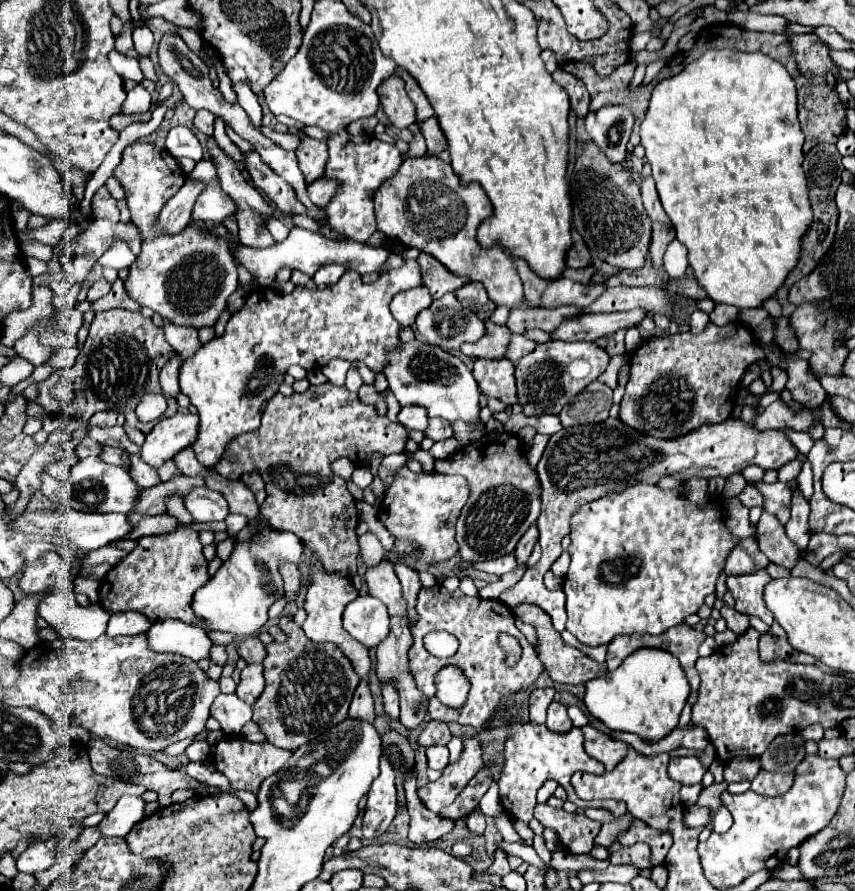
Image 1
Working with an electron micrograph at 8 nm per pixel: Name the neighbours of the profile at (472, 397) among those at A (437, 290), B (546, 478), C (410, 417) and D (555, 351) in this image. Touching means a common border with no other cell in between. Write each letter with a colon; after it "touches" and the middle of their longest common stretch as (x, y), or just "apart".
A: apart
B: apart
C: touches (419, 405)
D: apart

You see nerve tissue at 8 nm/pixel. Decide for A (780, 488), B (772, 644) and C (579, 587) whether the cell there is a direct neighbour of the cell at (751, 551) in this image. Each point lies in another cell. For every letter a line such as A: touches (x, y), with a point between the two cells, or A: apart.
A: apart
B: apart
C: touches (729, 555)

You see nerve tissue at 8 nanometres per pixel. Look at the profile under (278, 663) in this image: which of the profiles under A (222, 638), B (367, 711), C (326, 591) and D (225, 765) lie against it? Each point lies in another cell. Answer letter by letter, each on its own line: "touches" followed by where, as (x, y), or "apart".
A: apart
B: touches (352, 696)
C: touches (335, 645)
D: touches (278, 747)

